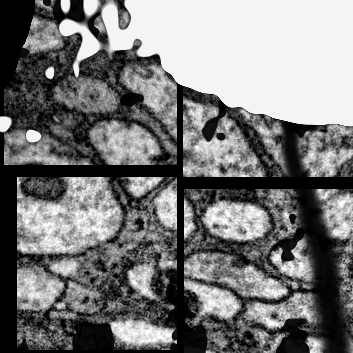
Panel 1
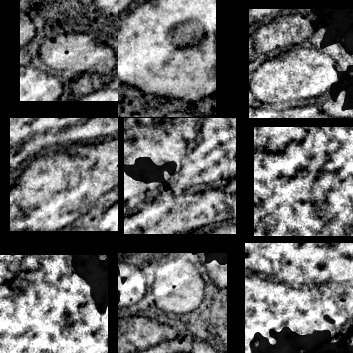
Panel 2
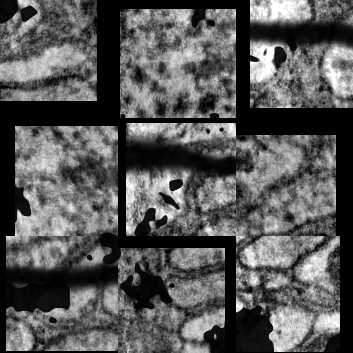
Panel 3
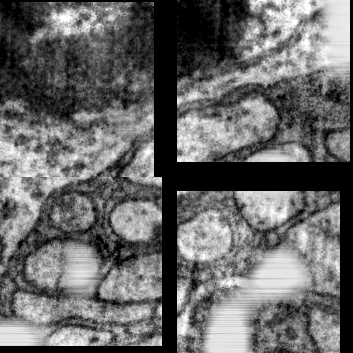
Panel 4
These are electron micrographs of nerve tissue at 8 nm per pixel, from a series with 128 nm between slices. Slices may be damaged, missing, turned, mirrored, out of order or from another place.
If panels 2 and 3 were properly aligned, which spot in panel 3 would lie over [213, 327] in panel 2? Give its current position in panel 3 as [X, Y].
[295, 94]

